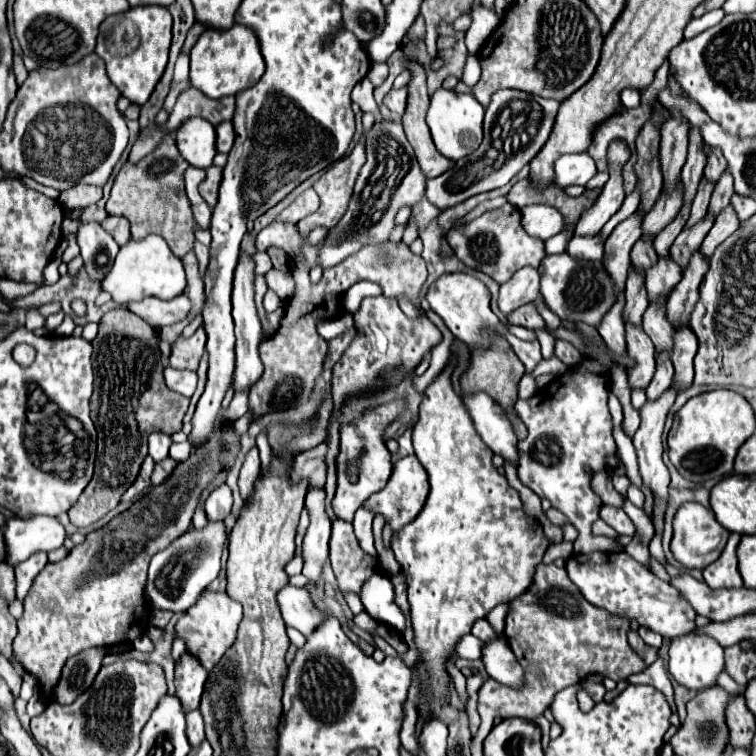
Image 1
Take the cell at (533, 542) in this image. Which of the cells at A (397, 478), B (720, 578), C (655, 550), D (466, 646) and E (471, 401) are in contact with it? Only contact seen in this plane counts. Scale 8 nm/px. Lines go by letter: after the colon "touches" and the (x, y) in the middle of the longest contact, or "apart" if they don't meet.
A: touches (427, 495)
B: apart
C: apart
D: touches (459, 641)
E: touches (474, 425)

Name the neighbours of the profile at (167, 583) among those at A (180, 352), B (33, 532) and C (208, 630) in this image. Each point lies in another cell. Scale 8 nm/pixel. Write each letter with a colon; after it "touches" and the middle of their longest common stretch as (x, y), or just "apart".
A: apart
B: apart
C: touches (196, 600)

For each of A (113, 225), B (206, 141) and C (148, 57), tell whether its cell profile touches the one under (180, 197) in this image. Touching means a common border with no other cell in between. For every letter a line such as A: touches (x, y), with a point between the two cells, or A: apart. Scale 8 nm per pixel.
A: touches (127, 220)
B: touches (179, 151)
C: apart

